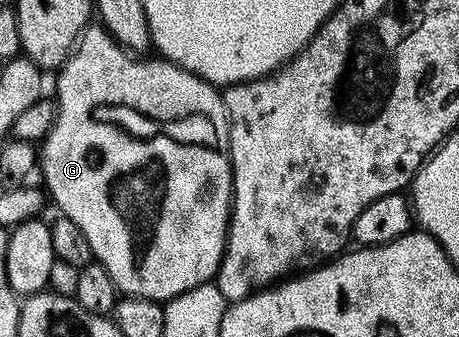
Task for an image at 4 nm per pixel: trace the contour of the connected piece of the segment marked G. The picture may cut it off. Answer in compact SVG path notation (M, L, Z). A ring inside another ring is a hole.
M88 25L86 29L79 34L79 38L71 52L67 56L67 60L63 62L62 67L58 68L57 76L59 80L55 83L55 93L53 99L57 104L57 114L55 123L51 127L45 139L41 143L41 175L43 171L43 183L46 194L60 208L58 209L62 215L69 217L69 221L73 221L76 225L81 225L81 233L85 233L86 239L89 240L89 249L92 256L100 263L105 265L105 269L109 269L109 277L113 277L115 286L119 288L124 296L140 295L146 299L157 299L166 301L177 297L181 293L185 293L189 289L193 289L202 283L212 282L215 274L219 271L219 266L223 260L223 253L227 249L227 228L231 222L231 201L233 198L233 188L231 185L231 156L229 154L229 140L227 137L227 110L223 104L223 96L212 84L206 83L200 75L195 75L191 71L185 70L183 67L176 67L165 58L154 57L155 59L147 60L147 57L136 57L126 47L116 45L115 38L109 34L101 25Z

